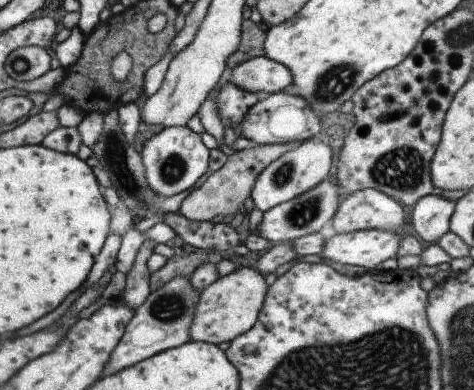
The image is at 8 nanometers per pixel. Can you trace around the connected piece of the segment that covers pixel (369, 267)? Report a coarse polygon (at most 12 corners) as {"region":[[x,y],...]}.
{"region":[[383,230],[336,233],[321,260],[372,272],[395,258],[401,234]]}

